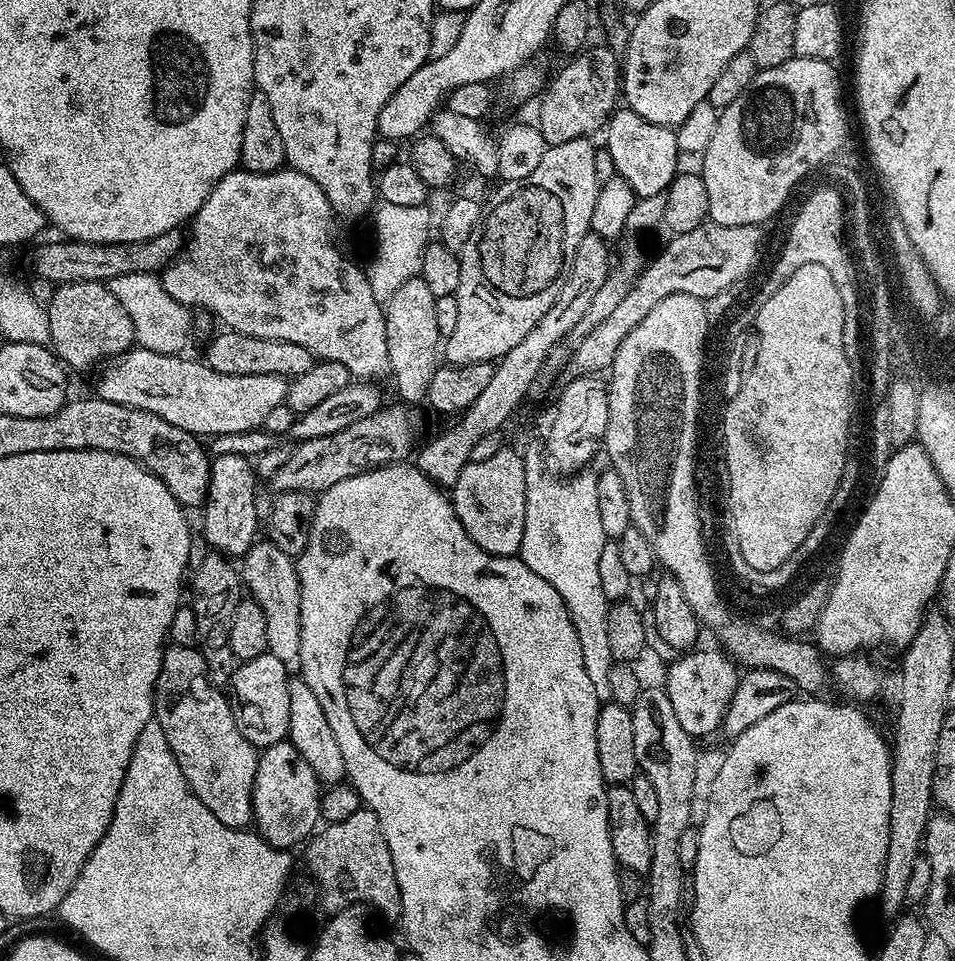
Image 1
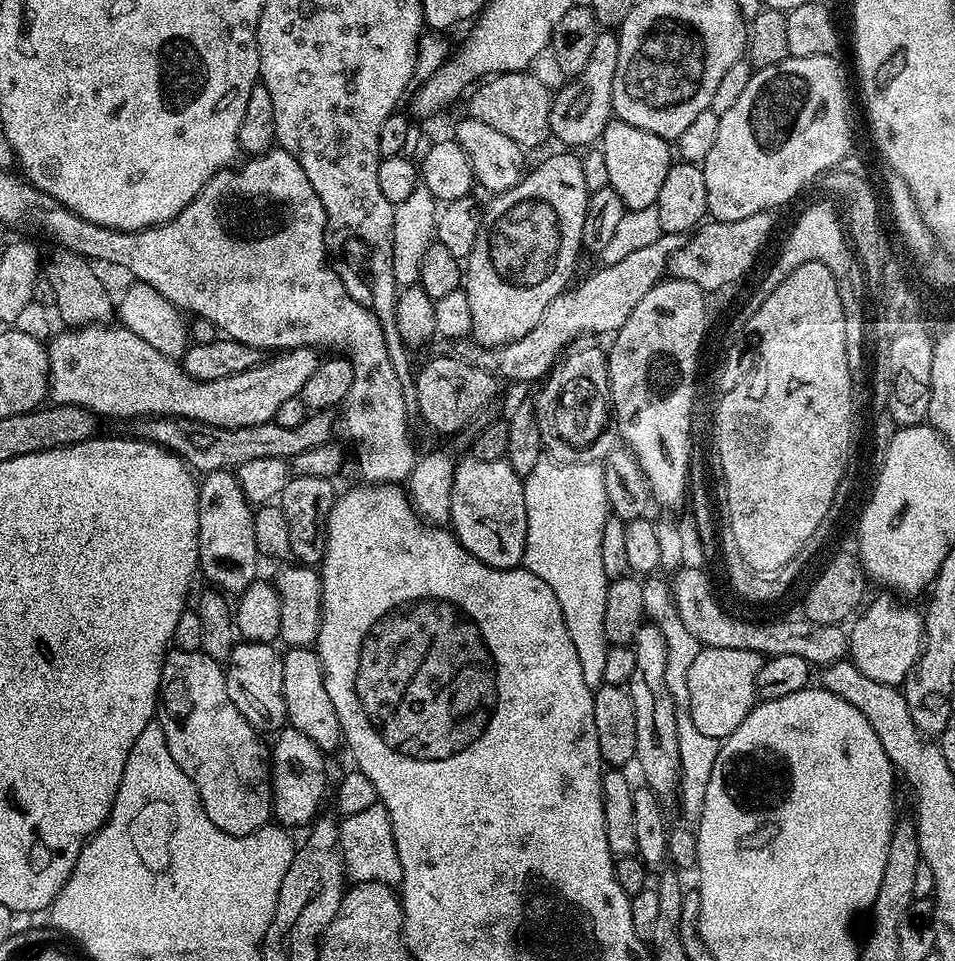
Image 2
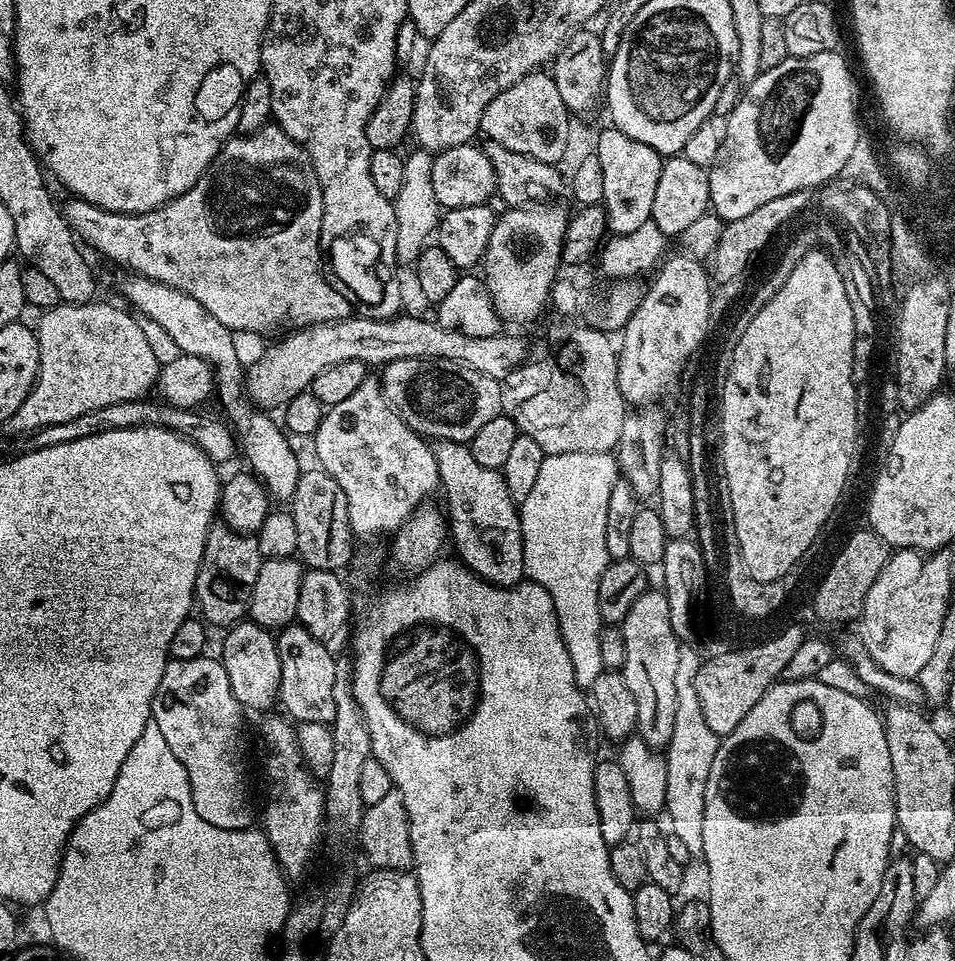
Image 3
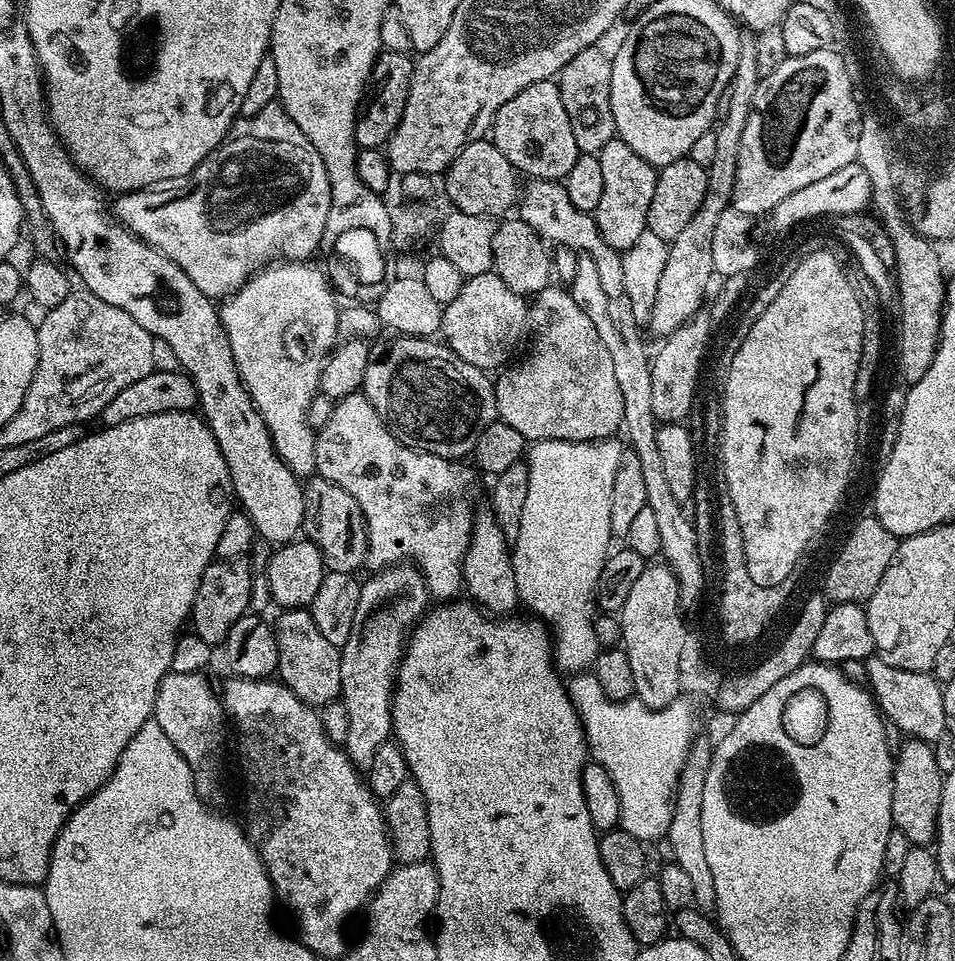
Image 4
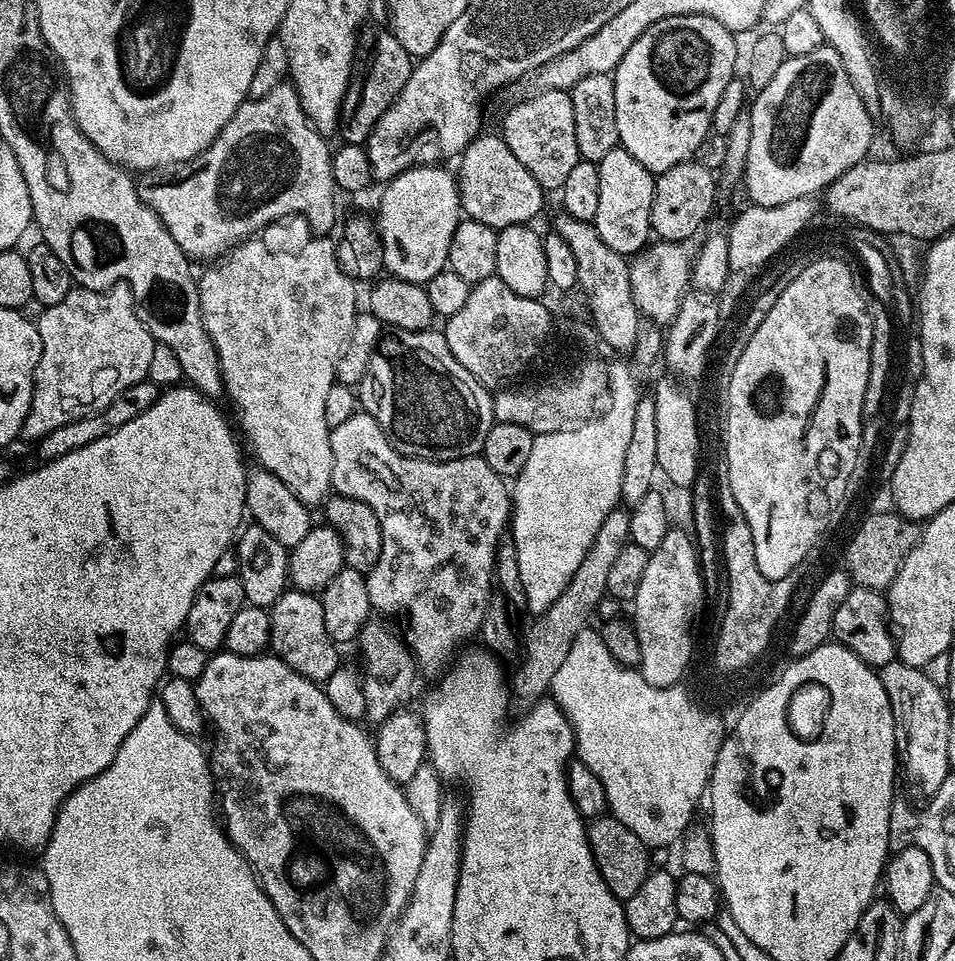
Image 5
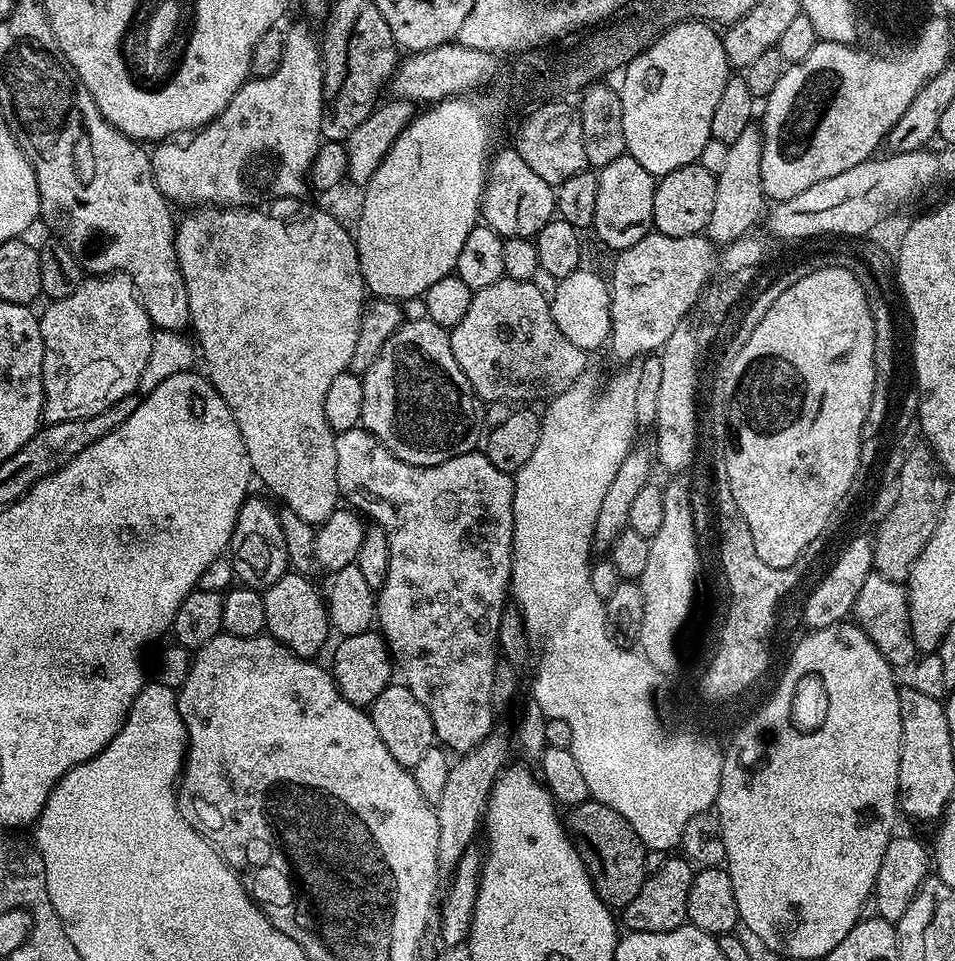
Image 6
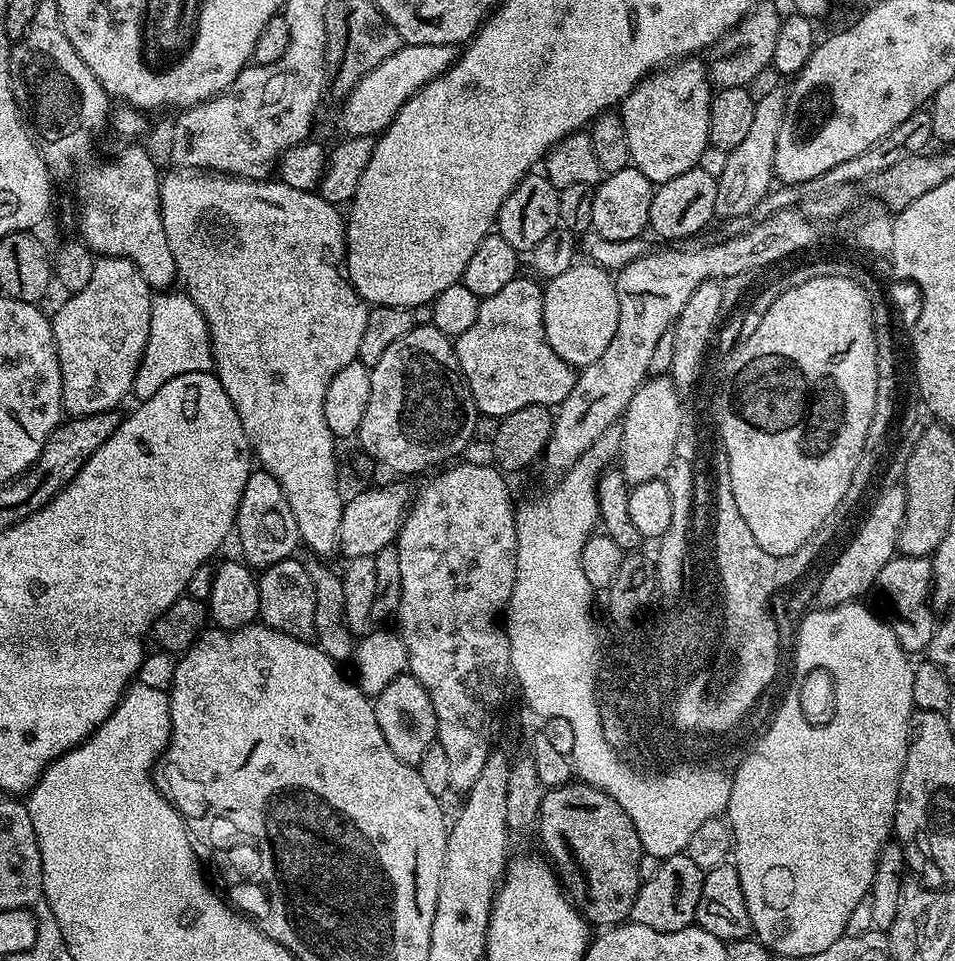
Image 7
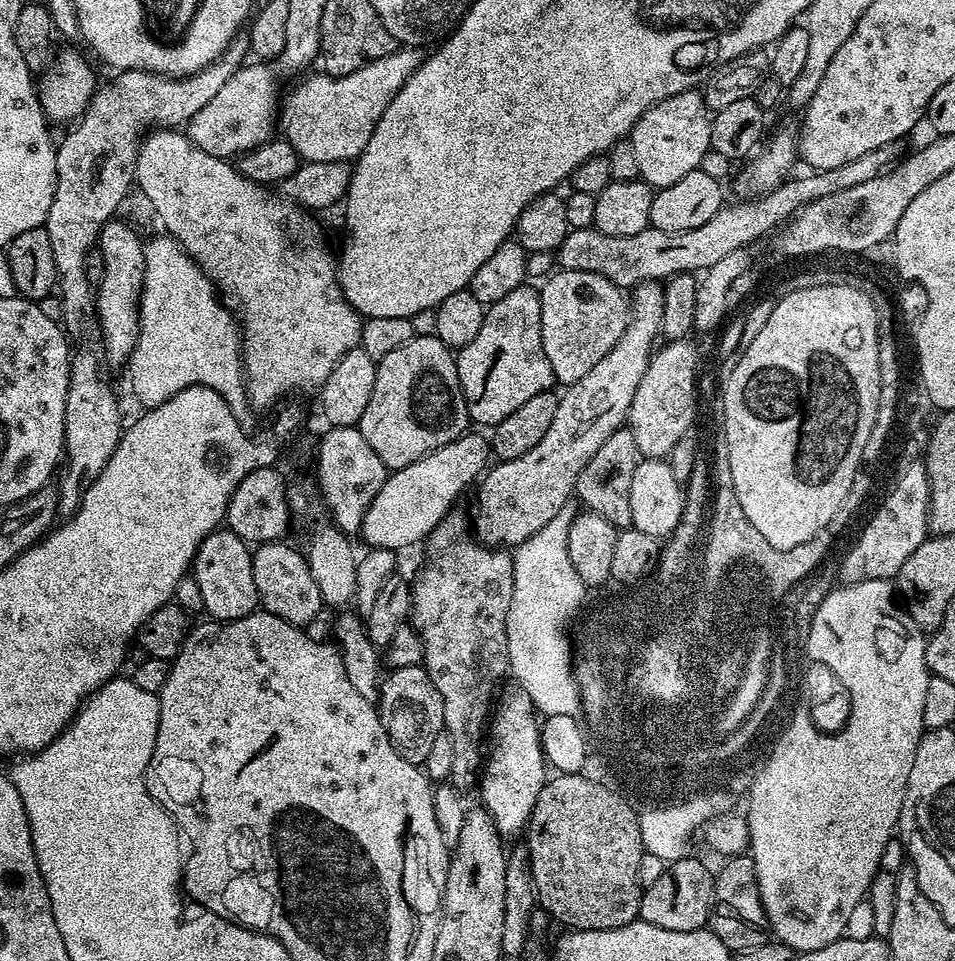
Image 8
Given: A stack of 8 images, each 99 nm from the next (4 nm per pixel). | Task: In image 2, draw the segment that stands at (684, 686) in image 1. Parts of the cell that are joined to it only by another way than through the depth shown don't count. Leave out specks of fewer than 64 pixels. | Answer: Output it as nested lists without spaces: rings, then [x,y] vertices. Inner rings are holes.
[[[701,647],[690,665],[688,688],[690,692],[690,717],[698,731],[707,737],[723,742],[750,714],[757,703],[756,683],[765,657],[750,650],[726,650]]]

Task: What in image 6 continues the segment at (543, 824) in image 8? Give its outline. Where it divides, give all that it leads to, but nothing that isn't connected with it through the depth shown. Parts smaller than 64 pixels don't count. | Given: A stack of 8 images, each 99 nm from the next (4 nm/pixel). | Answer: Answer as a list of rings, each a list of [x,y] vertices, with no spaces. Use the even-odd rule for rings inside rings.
[[[593,798],[574,806],[566,816],[566,827],[578,854],[586,866],[594,890],[602,902],[613,910],[622,910],[642,890],[645,844],[634,827],[616,810],[602,805]]]

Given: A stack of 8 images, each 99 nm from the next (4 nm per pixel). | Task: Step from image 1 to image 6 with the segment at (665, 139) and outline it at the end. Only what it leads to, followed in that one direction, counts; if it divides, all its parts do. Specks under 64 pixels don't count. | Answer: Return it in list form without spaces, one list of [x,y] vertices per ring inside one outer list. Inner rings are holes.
[[[627,154],[614,158],[610,166],[599,169],[597,175],[597,202],[595,203],[594,218],[591,227],[596,230],[596,236],[611,250],[629,248],[634,242],[642,242],[648,233],[653,231],[652,219],[654,218],[654,190],[657,177],[647,172],[640,163]]]

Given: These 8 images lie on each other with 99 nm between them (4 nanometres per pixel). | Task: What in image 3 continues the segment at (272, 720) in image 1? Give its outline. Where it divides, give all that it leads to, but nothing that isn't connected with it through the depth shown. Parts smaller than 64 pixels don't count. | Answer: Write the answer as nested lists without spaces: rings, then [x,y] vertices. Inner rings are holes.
[[[252,619],[232,625],[227,629],[224,640],[222,659],[226,666],[226,674],[230,678],[230,690],[234,690],[234,698],[238,698],[240,707],[264,714],[269,711],[271,704],[277,703],[282,682],[282,662],[278,662],[276,636]]]

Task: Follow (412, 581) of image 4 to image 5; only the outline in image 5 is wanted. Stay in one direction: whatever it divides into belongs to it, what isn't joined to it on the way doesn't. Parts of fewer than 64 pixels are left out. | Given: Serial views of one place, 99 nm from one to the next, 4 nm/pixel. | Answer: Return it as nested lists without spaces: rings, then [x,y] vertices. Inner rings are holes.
[[[372,618],[360,631],[358,645],[360,656],[364,659],[364,672],[362,668],[362,683],[364,685],[365,713],[367,719],[379,722],[397,711],[400,704],[408,696],[412,683],[416,680],[418,665],[415,656],[408,648],[407,639],[403,635],[396,636],[395,623],[384,618]]]

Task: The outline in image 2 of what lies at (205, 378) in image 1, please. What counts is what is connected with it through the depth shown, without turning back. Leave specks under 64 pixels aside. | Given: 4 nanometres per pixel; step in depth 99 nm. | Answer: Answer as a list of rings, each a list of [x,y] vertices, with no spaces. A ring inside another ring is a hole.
[[[108,322],[87,324],[84,328],[57,331],[47,341],[48,390],[55,403],[85,408],[100,418],[177,416],[227,428],[271,424],[279,408],[289,398],[300,395],[321,362],[317,349],[290,348],[269,355],[269,360],[267,357],[258,366],[242,370],[242,374],[206,382],[190,378],[183,363],[158,354],[154,346],[128,328],[112,326]]]

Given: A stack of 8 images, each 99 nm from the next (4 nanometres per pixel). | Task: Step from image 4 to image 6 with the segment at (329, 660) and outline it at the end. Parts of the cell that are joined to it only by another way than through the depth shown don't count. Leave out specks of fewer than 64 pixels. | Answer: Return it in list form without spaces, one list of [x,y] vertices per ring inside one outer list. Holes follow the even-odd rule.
[[[295,570],[284,573],[274,586],[263,589],[264,613],[266,614],[266,632],[278,642],[285,644],[295,656],[316,658],[328,640],[330,625],[328,606],[325,597],[308,581],[307,575]]]

